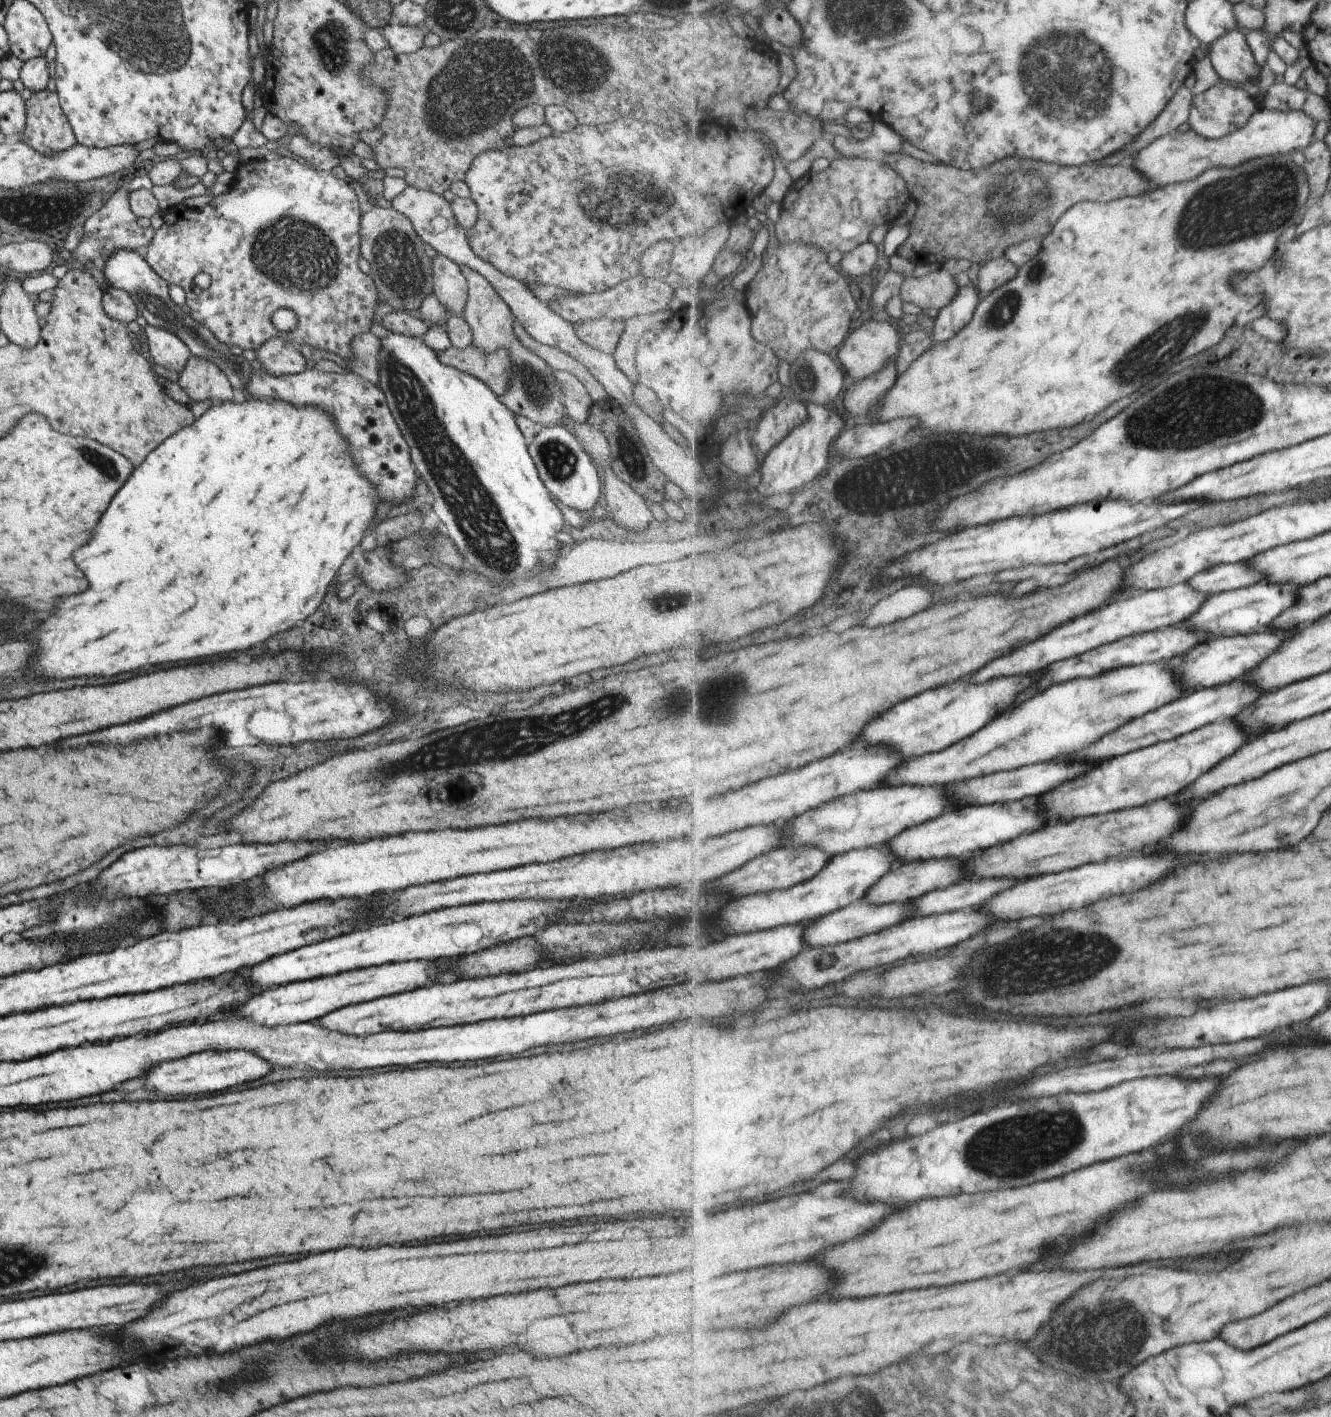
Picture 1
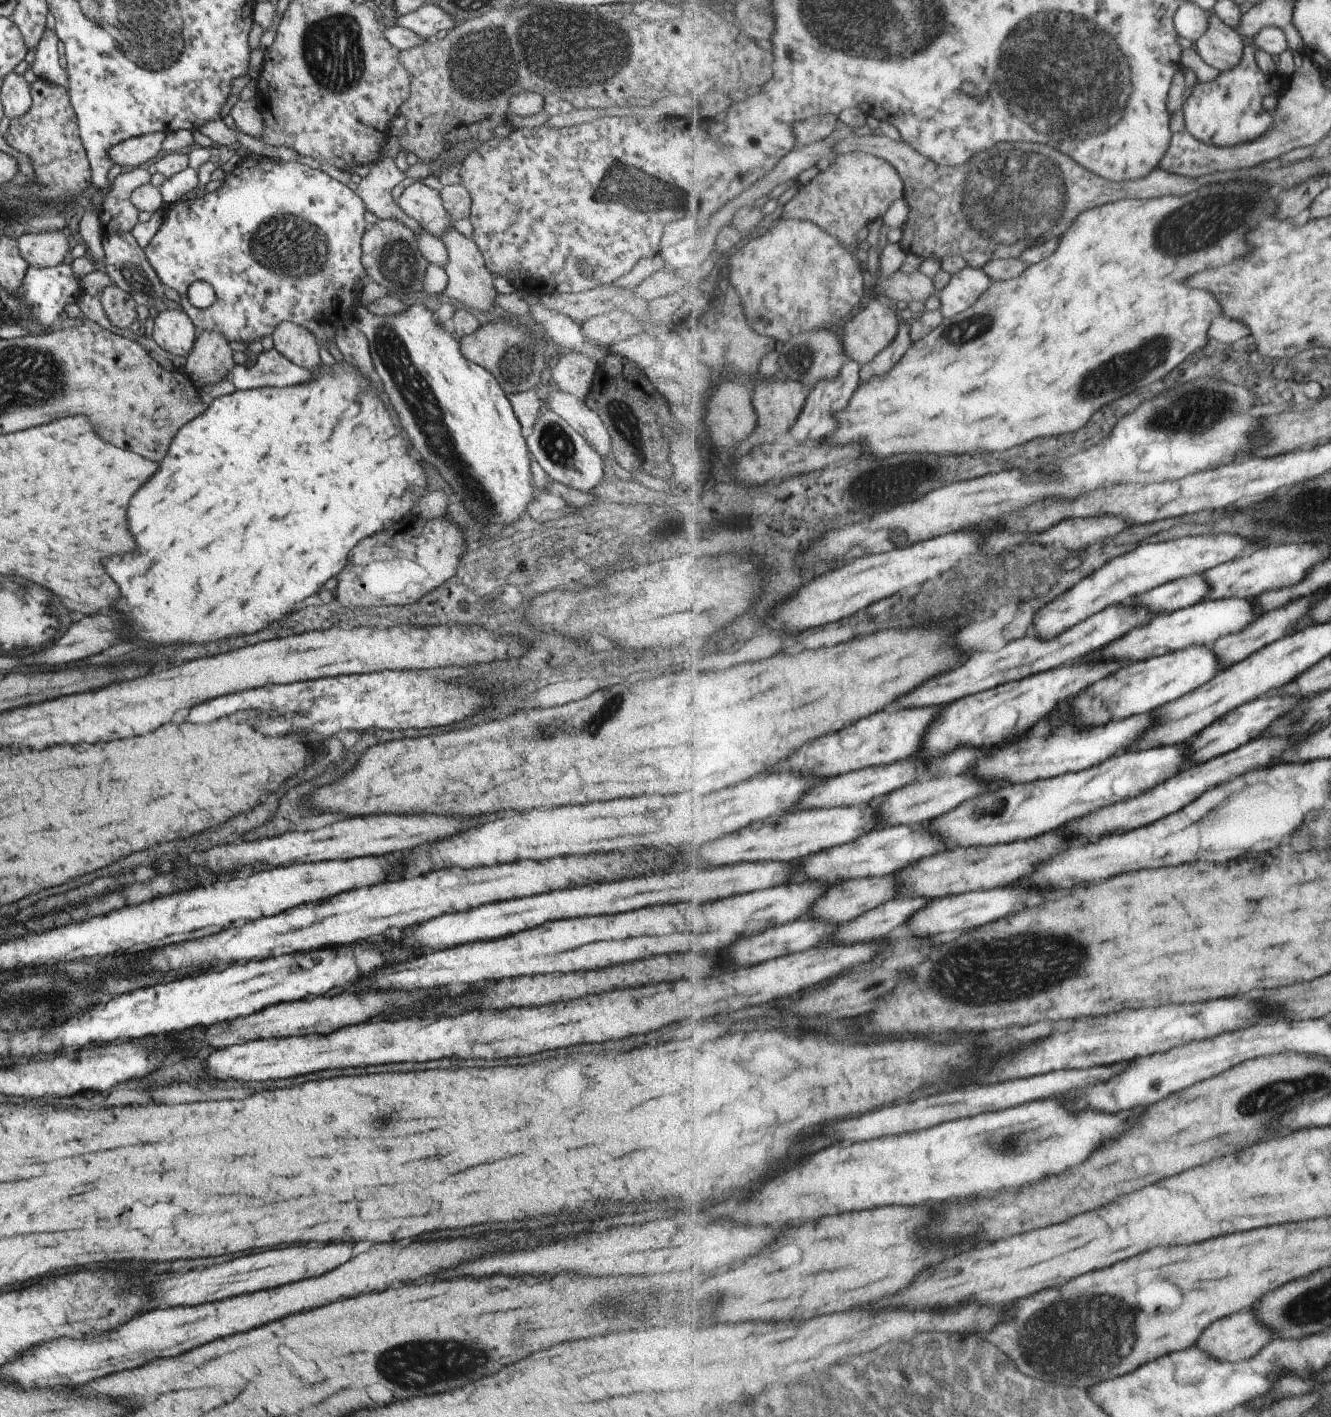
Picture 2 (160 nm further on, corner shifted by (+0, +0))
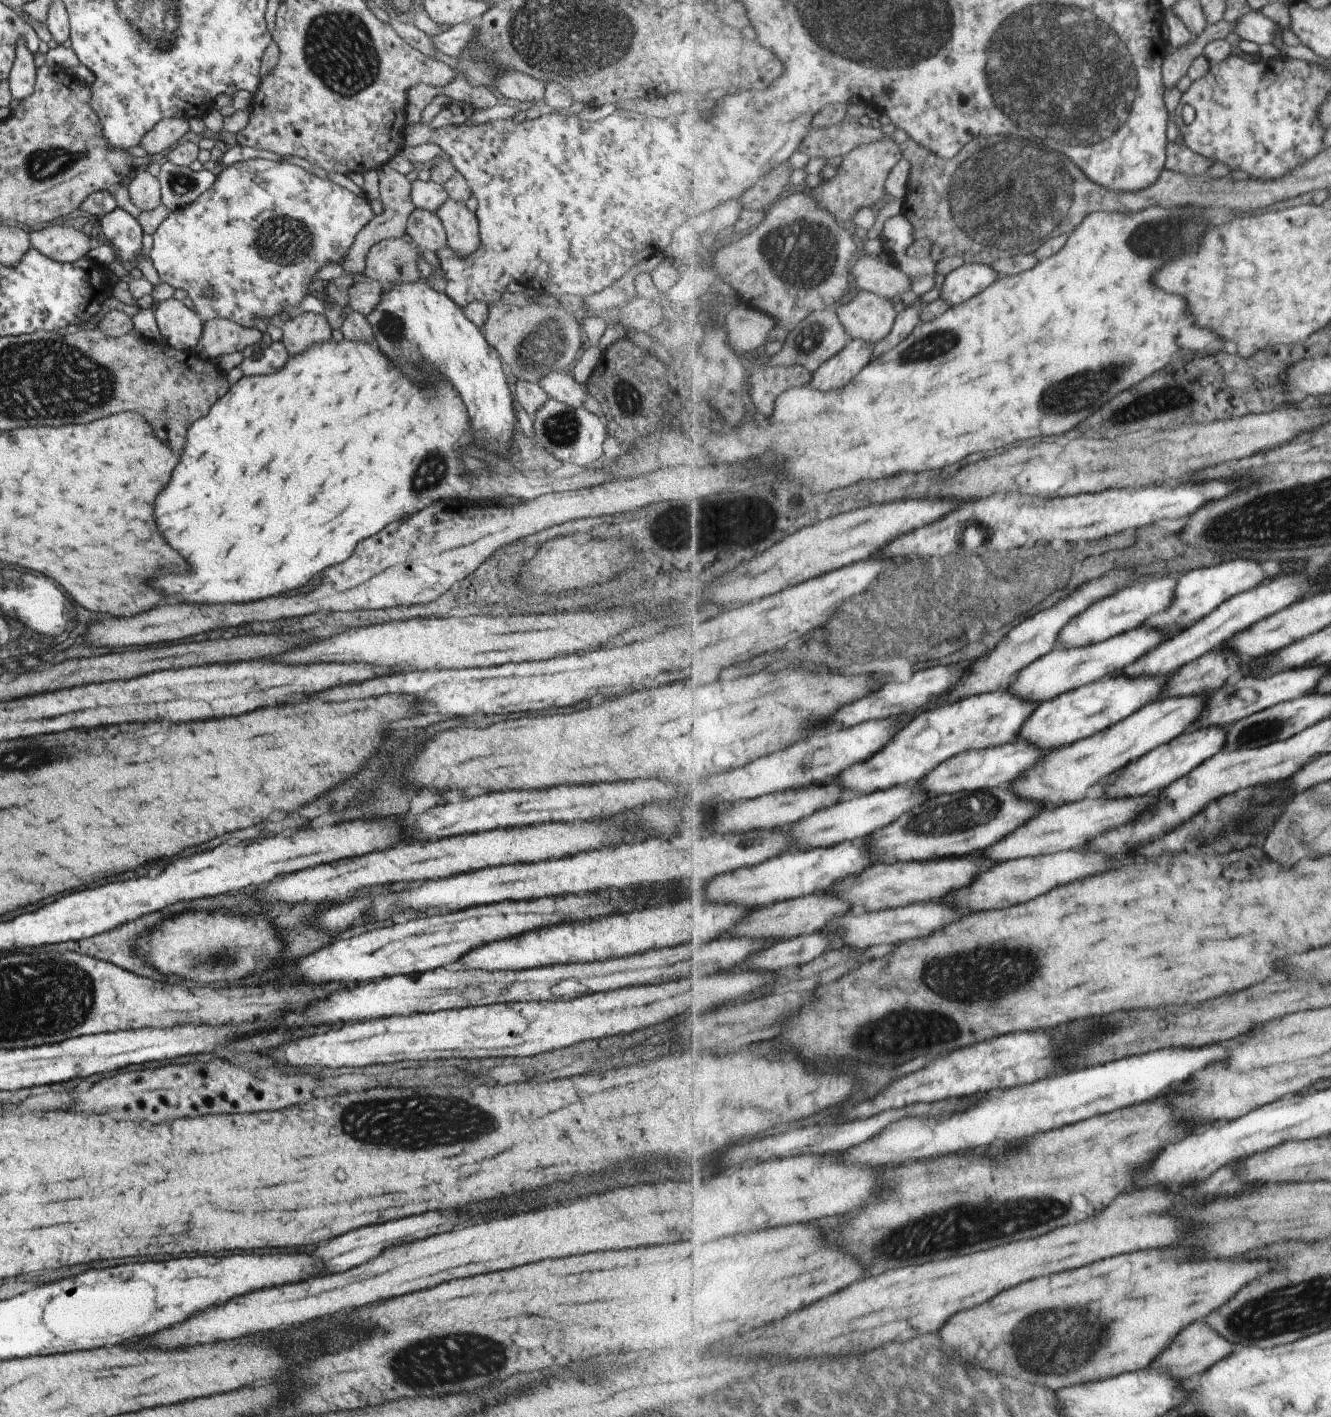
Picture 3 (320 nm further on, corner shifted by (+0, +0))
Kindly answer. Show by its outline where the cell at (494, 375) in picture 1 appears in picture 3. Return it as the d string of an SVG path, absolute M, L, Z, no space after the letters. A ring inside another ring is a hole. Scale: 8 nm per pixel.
M502 301L488 306L488 317L481 328L485 342L497 351L502 369L513 380L537 382L549 371L570 371L574 356L585 336L579 321L563 314L561 306L554 308L528 303L524 306L504 304Z

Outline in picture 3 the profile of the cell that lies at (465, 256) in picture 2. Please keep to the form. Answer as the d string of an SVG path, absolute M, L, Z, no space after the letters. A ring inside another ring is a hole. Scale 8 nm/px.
M446 197L443 204L437 207L436 215L442 222L444 233L446 234L446 245L452 248L460 256L470 255L478 247L479 239L477 238L477 222L474 212L467 209L465 203L454 201Z

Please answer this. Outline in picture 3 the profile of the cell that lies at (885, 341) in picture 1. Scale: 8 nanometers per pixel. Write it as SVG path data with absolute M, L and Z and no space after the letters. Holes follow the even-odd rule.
M861 290L836 309L850 338L863 339L873 345L892 331L898 315L887 297Z

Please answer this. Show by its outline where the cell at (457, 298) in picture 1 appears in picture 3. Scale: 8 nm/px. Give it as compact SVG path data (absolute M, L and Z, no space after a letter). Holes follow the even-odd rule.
M413 209L408 214L405 233L417 244L421 250L427 248L435 252L446 244L442 222L436 213L426 210Z

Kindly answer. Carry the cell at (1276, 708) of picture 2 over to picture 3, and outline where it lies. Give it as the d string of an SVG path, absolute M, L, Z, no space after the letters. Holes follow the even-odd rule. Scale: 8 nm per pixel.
M1207 727L1199 730L1189 730L1185 734L1141 756L1139 760L1134 760L1127 767L1123 767L1115 776L1105 779L1101 785L1105 786L1105 796L1107 798L1137 798L1137 796L1147 796L1151 792L1163 790L1171 782L1179 780L1181 776L1189 774L1201 763L1209 760L1217 754L1228 743L1228 730L1219 727Z

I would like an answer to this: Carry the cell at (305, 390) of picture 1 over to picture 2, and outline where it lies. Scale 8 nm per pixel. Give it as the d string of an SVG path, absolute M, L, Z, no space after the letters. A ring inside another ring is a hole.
M275 348L263 350L247 363L235 362L231 370L231 384L235 390L265 388L287 388L313 378L311 371L296 366L281 356Z

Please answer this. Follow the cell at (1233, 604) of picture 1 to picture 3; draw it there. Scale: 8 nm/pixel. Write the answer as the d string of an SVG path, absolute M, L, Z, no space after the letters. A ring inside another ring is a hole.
M1139 627L1129 632L1114 636L1109 640L1088 644L1084 647L1061 649L1055 647L1048 655L1032 662L1017 676L1017 680L1011 684L1013 692L1017 696L1025 696L1025 700L1033 702L1047 702L1066 692L1087 686L1088 684L1107 679L1133 664L1138 658L1145 656L1147 652L1159 646L1163 641L1174 637L1177 633L1161 631L1160 629L1147 629Z

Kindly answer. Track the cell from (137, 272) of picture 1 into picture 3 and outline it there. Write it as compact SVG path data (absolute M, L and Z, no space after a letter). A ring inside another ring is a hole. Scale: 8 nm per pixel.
M115 207L97 218L97 224L121 262L123 260L133 261L135 254L141 252L141 227L137 219L125 210Z

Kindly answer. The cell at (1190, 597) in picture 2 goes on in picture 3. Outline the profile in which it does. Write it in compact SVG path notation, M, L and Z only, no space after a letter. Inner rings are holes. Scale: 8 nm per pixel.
M1174 572L1143 578L1135 586L1123 587L1099 603L1092 604L1087 611L1075 616L1067 623L1056 640L1056 647L1072 649L1088 644L1100 643L1114 636L1138 629L1154 614L1163 612L1173 602L1177 578Z

